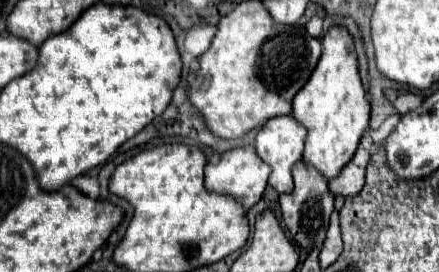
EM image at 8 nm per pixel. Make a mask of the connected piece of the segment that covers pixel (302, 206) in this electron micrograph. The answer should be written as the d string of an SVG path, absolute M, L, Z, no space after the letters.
M301 159L293 167L293 181L295 181L293 191L283 193L279 197L283 221L293 237L293 241L297 243L297 247L301 247L303 251L309 251L313 245L323 247L325 233L329 227L329 217L333 213L333 201L335 201L333 193L327 187L327 179L315 167L311 167L311 165L307 167L307 163Z

